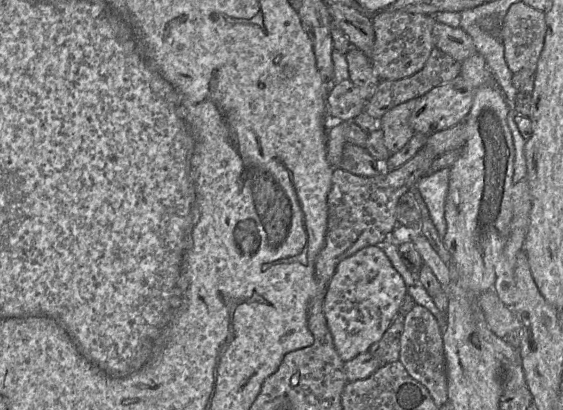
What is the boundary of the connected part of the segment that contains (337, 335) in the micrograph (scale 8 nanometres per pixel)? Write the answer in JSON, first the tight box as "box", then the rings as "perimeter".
{"box":[323,245,408,362],"perimeter":[[[376,245],[367,246],[343,259],[331,277],[323,300],[323,314],[340,358],[346,362],[369,350],[392,324],[408,287],[385,252]]]}

